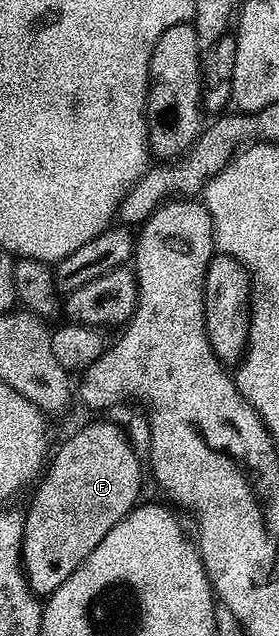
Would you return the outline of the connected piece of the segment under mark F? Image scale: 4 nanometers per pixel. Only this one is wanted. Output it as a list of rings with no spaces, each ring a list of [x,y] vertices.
[[[92,422],[81,430],[76,430],[60,447],[55,447],[32,498],[24,514],[24,535],[20,561],[24,575],[28,577],[28,587],[37,596],[47,596],[62,585],[102,544],[102,536],[121,522],[141,501],[140,485],[144,474],[140,471],[141,455],[133,448],[129,435],[124,434],[112,422]]]

